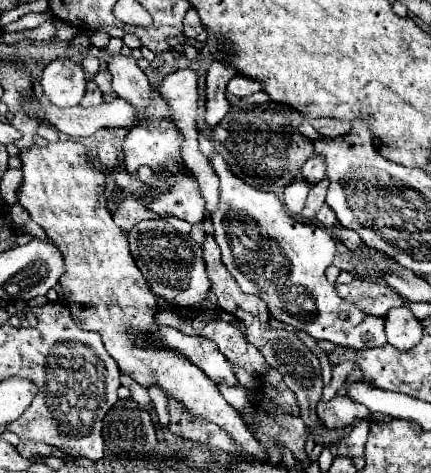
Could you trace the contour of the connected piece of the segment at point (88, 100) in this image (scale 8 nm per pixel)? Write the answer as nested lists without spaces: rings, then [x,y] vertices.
[[[87,81],[87,91],[85,91],[85,97],[81,99],[81,105],[83,107],[93,107],[93,105],[99,105],[101,101],[103,101],[101,89],[93,81]]]

